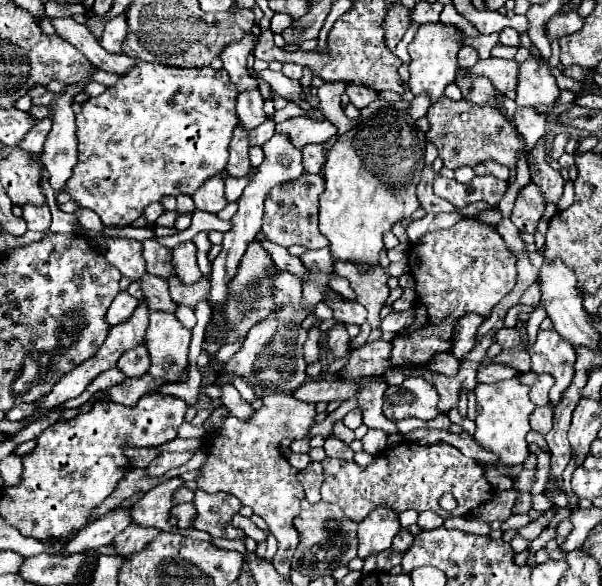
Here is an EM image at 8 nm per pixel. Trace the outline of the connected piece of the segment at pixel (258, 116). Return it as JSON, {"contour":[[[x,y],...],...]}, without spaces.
{"contour":[[[258,90],[254,92],[240,92],[238,94],[238,104],[236,104],[236,114],[240,120],[242,130],[254,130],[266,120],[266,114],[262,110],[262,96]]]}

